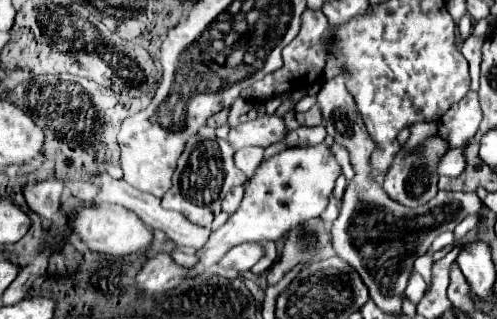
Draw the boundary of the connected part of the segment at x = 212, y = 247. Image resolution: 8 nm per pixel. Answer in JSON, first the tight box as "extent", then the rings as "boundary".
{"extent":[185,146,341,280],"boundary":[[[299,146],[297,150],[283,150],[281,154],[265,160],[255,176],[249,180],[245,190],[245,198],[235,214],[215,232],[211,232],[209,240],[197,250],[197,266],[187,272],[185,280],[199,276],[209,266],[217,264],[223,254],[243,242],[259,242],[259,240],[279,240],[291,228],[303,224],[309,218],[321,216],[321,212],[329,204],[329,196],[335,188],[335,180],[341,174],[341,166],[331,154],[329,146]]]}

